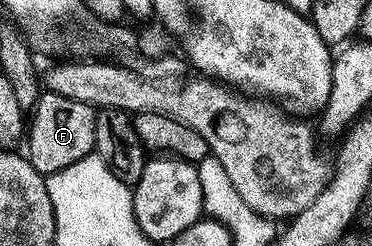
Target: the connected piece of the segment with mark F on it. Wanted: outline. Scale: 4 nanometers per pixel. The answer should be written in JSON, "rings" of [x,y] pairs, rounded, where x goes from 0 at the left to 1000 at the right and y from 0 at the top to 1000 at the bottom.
{"rings":[[[116,370],[91,451],[75,472],[75,533],[65,557],[65,630],[110,715],[137,715],[194,659],[253,618],[258,577],[258,443],[247,423],[204,415],[204,398],[172,398],[172,382]]]}

